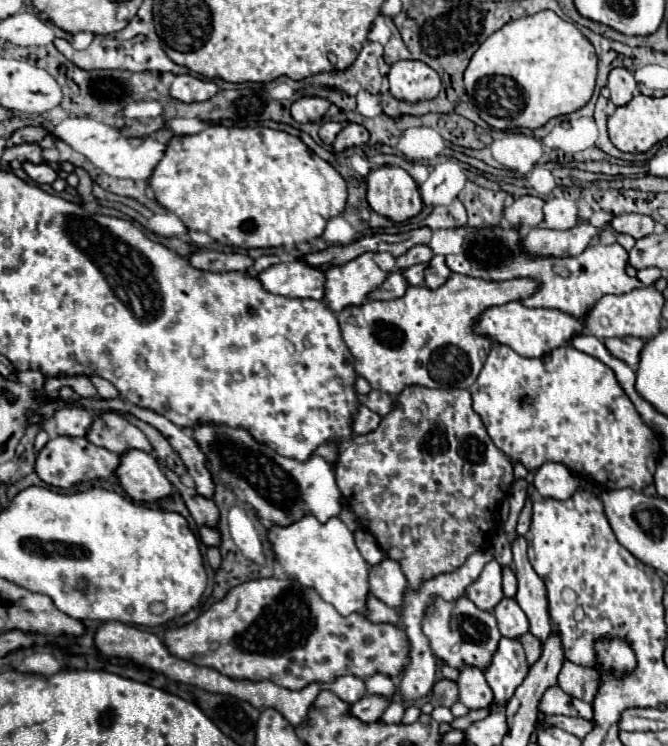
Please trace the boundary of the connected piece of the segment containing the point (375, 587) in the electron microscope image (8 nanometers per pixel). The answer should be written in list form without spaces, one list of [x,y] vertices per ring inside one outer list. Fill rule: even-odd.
[[[383,558],[377,566],[369,566],[369,592],[391,608],[401,608],[407,580],[397,562]]]

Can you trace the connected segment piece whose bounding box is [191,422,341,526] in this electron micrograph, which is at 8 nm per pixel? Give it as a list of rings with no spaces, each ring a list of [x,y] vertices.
[[[197,422],[191,430],[193,440],[207,458],[207,466],[213,476],[217,476],[225,486],[235,486],[241,490],[247,504],[251,504],[261,518],[287,526],[299,520],[303,514],[311,512],[319,522],[327,522],[331,516],[341,512],[341,492],[335,484],[333,466],[321,456],[311,456],[305,462],[295,458],[285,458],[271,450],[269,446],[253,440],[247,430],[231,426],[213,426]]]

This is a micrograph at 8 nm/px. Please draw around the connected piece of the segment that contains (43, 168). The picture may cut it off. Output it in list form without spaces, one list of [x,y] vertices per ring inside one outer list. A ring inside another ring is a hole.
[[[23,162],[23,170],[27,172],[27,176],[31,180],[35,180],[37,184],[53,184],[53,180],[57,178],[57,172],[49,166],[49,164],[31,164],[31,162]]]

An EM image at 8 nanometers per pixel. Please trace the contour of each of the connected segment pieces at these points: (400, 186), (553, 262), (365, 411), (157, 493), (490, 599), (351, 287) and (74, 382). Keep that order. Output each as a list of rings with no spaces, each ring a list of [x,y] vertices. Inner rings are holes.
[[[381,166],[371,170],[365,180],[367,202],[377,214],[403,222],[421,212],[423,202],[419,188],[403,168]]]
[[[481,226],[465,236],[465,242],[461,246],[459,254],[447,256],[447,266],[451,272],[471,276],[471,278],[483,278],[491,282],[503,282],[513,278],[533,278],[539,282],[537,294],[531,294],[529,298],[521,300],[523,306],[529,308],[553,308],[561,310],[569,316],[583,318],[587,310],[605,294],[625,294],[641,286],[637,278],[627,276],[625,266],[629,262],[627,252],[623,246],[603,246],[593,244],[579,256],[567,256],[567,258],[529,258],[525,254],[525,248],[521,246],[521,234],[515,226]]]
[[[359,406],[357,414],[353,416],[353,432],[355,434],[367,434],[371,430],[375,430],[381,422],[381,416],[373,410],[369,410],[367,406]]]
[[[127,450],[121,454],[113,476],[137,502],[155,502],[175,492],[171,482],[161,472],[157,460],[143,450]]]
[[[491,560],[483,566],[483,572],[477,576],[477,580],[473,580],[467,590],[465,596],[481,610],[493,612],[495,604],[503,598],[503,590],[501,590],[501,566],[499,562]]]
[[[365,252],[355,260],[325,272],[325,300],[333,312],[351,304],[363,304],[367,294],[387,278],[387,272],[375,264],[373,256],[375,252]]]
[[[65,376],[59,378],[59,386],[71,386],[81,398],[95,398],[97,390],[87,376]]]

